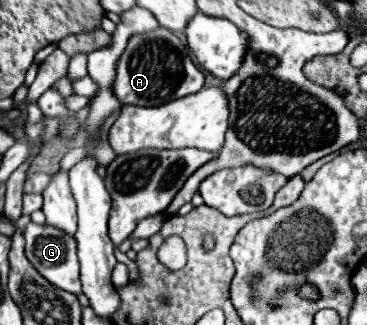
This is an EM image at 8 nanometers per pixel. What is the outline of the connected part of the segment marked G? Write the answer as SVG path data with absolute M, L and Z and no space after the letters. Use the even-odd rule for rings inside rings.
M28 223L28 227L24 229L24 239L26 239L26 257L30 259L32 267L46 279L50 281L54 287L80 295L82 293L82 285L80 285L80 265L78 265L78 257L76 257L76 243L70 235L66 235L64 231L50 227L50 225L36 225L36 223Z

